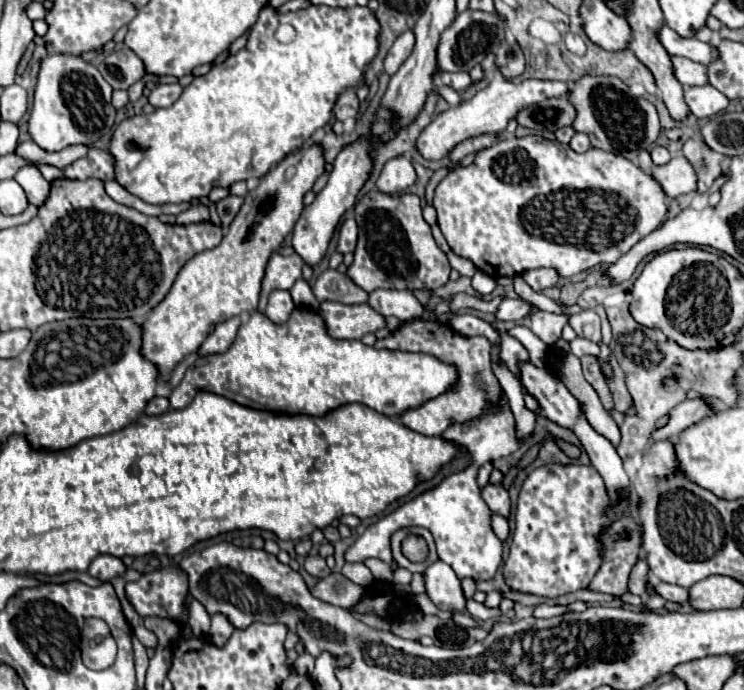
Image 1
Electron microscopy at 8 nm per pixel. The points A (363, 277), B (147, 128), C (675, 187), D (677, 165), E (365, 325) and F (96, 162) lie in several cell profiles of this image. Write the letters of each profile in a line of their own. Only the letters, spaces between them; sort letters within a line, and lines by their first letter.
A
B
C D
E
F

